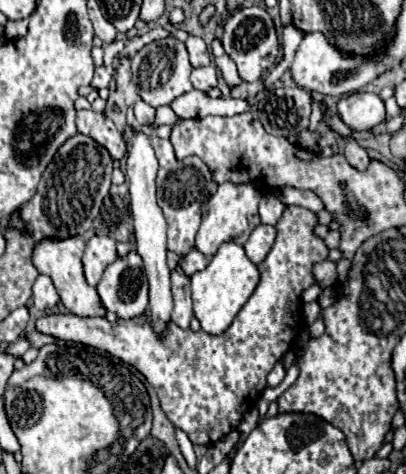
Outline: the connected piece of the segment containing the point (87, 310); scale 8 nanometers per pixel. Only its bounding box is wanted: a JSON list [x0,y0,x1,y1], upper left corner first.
[34,237,106,317]

